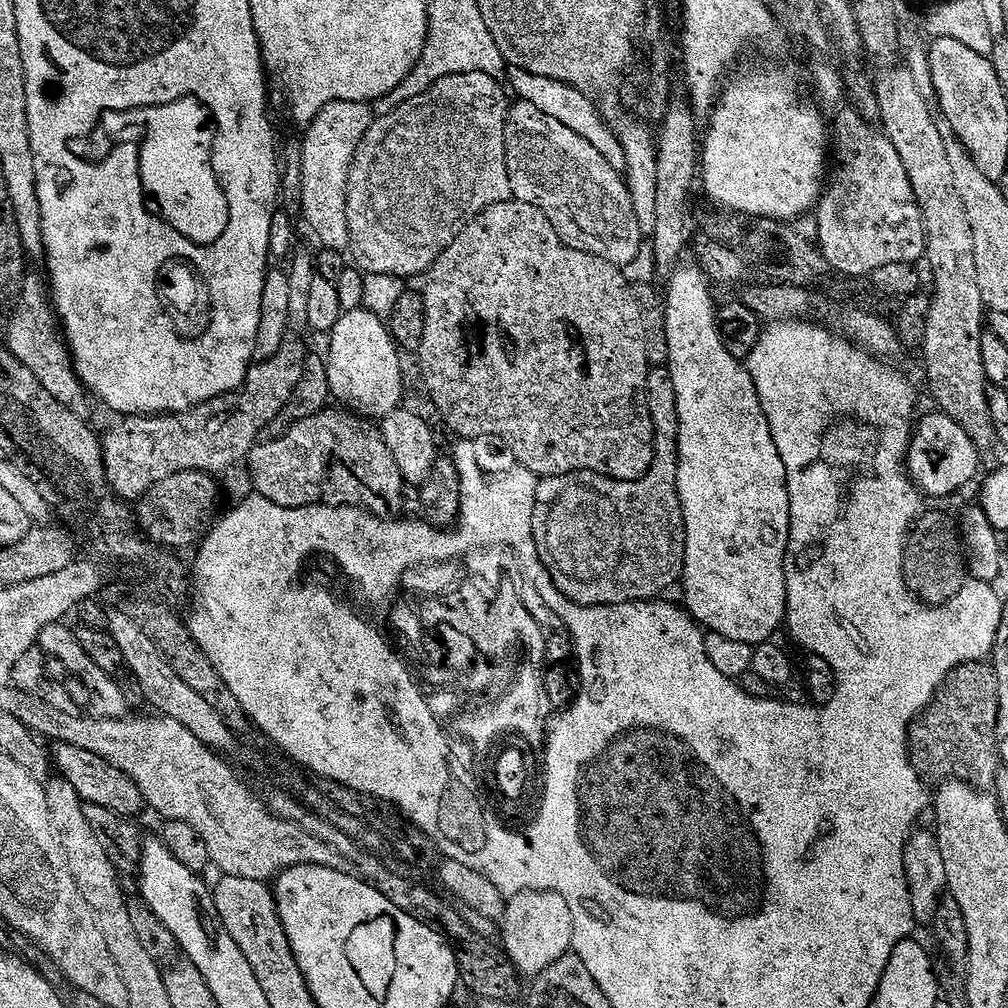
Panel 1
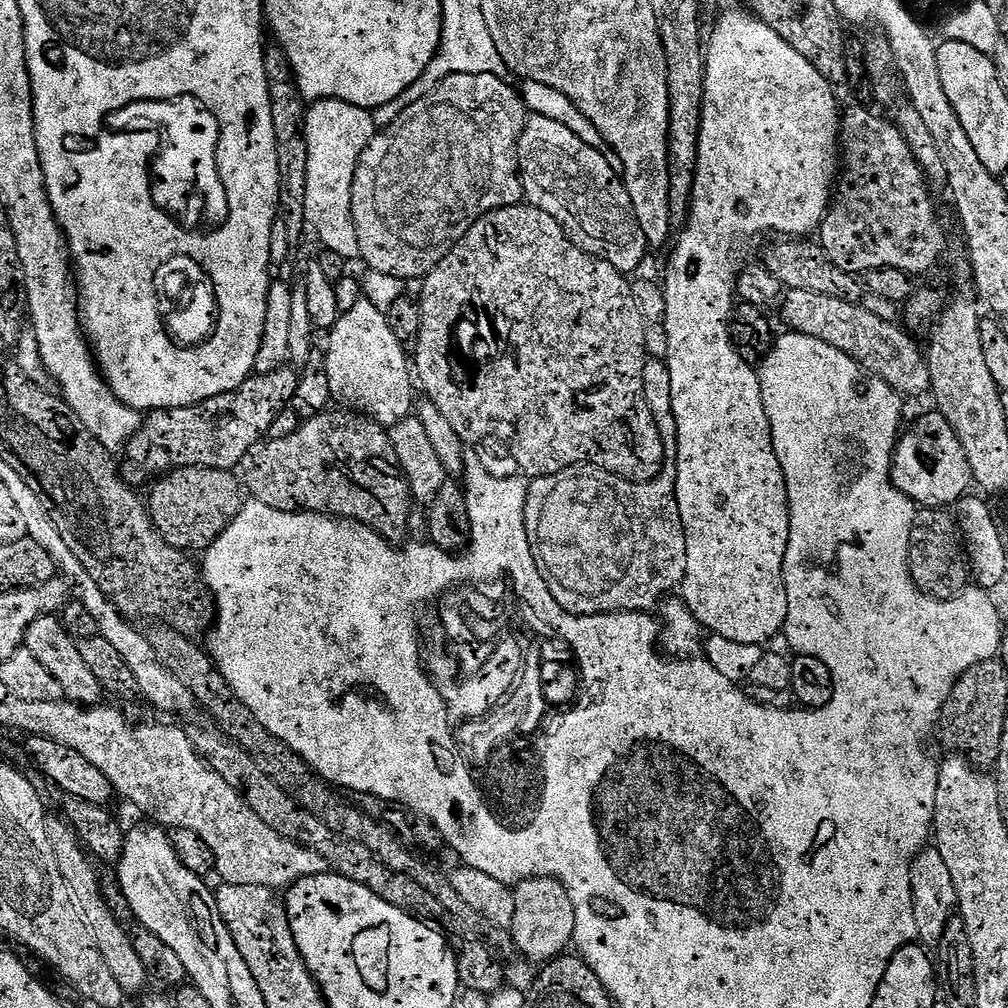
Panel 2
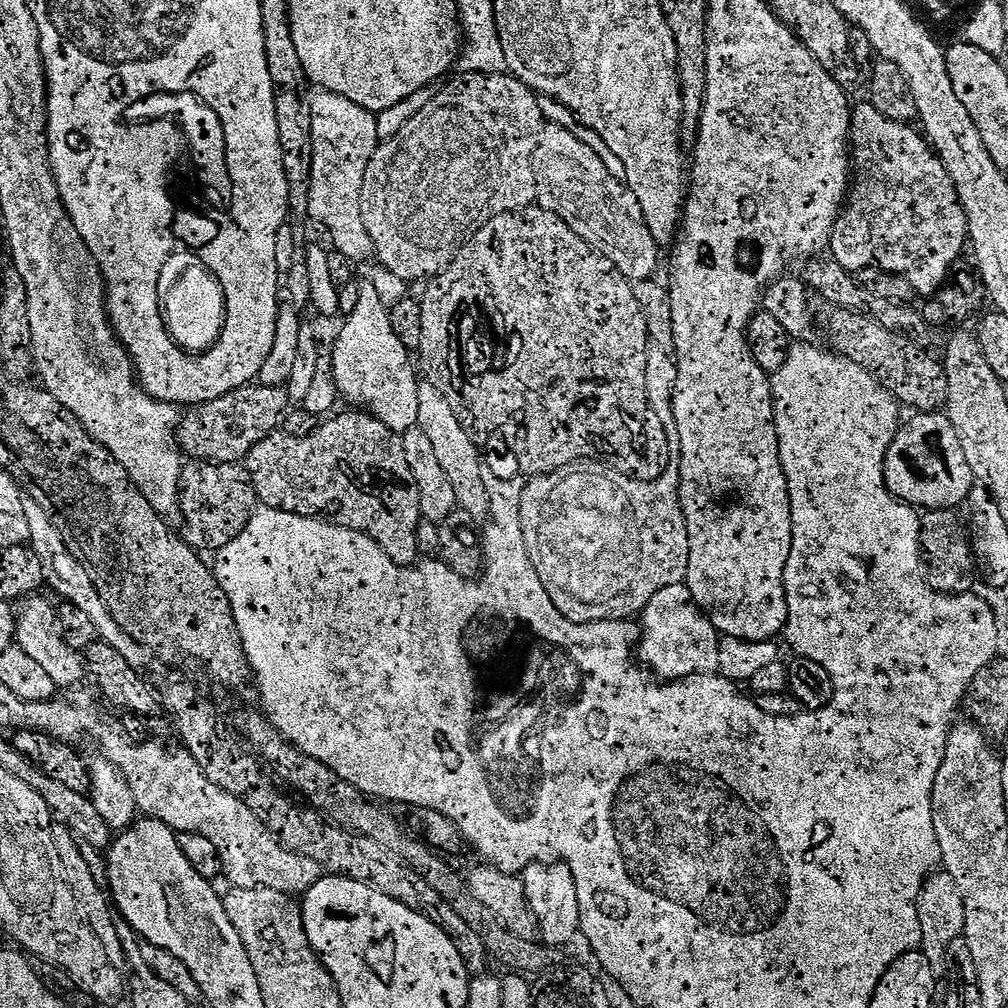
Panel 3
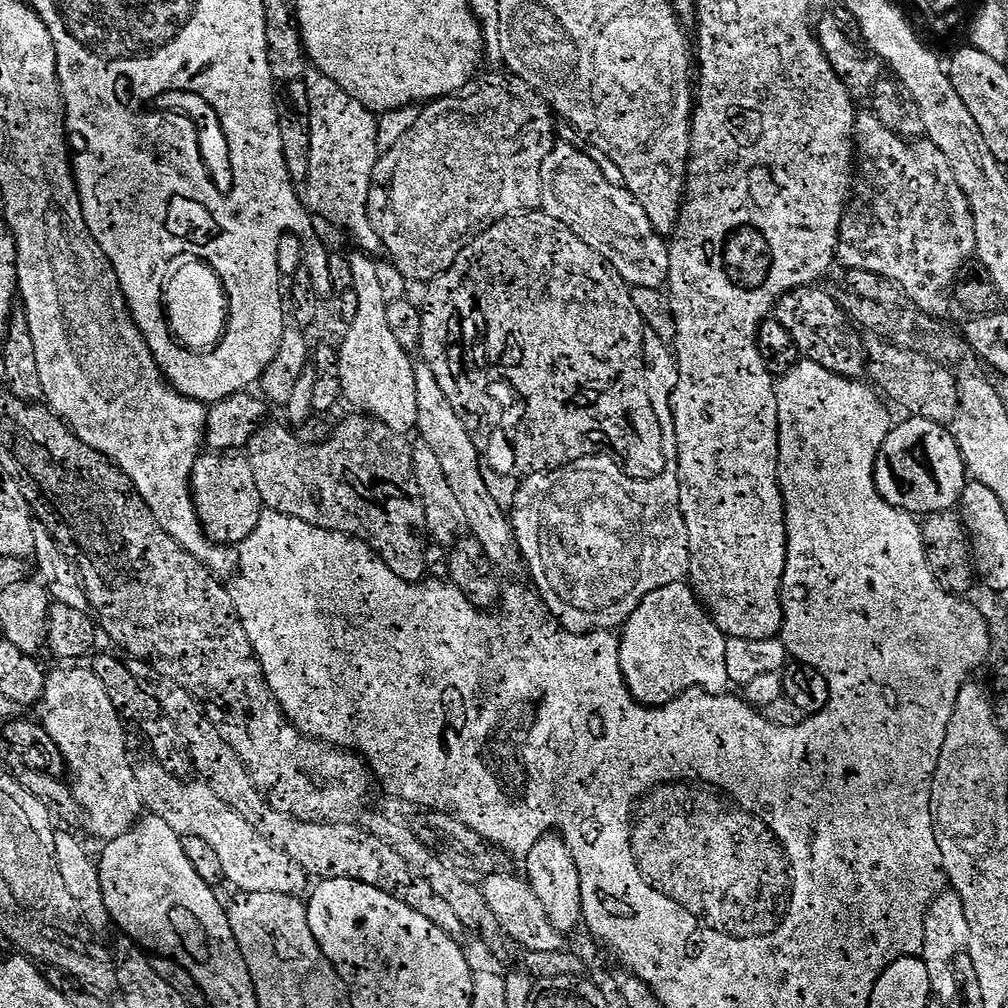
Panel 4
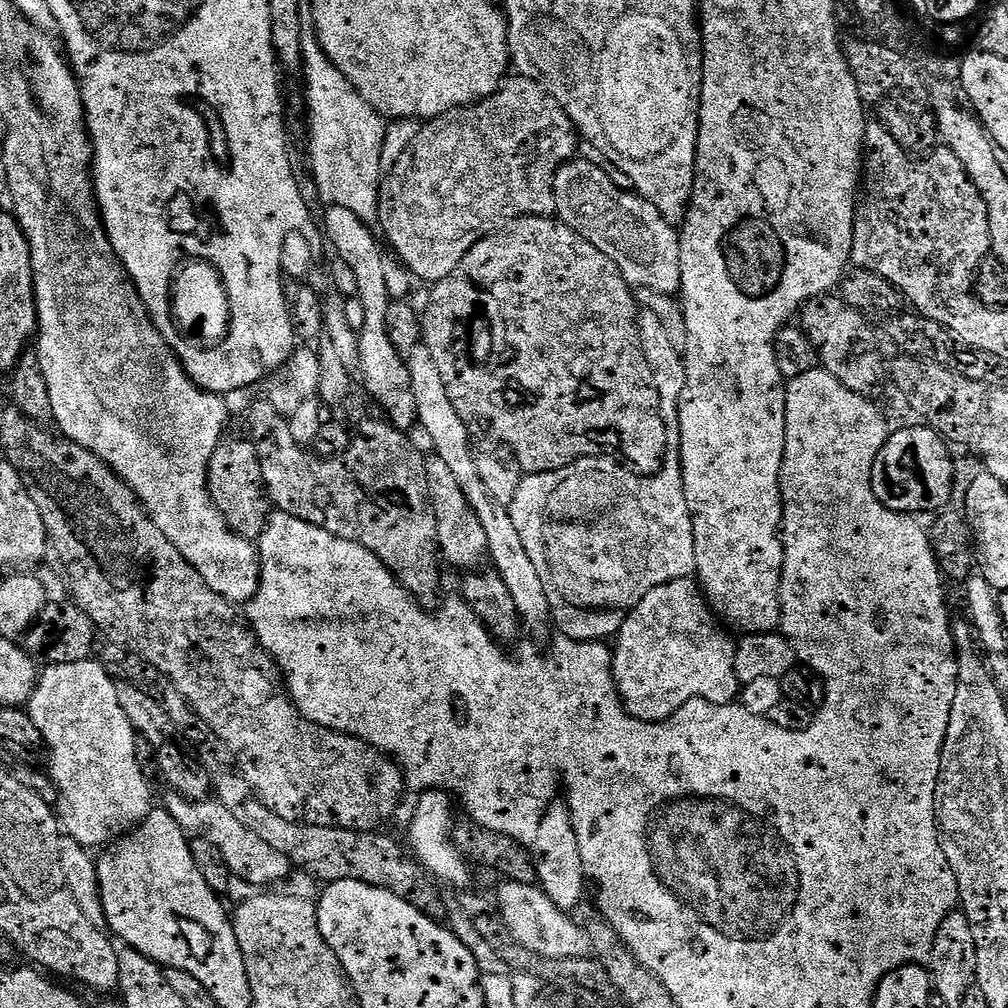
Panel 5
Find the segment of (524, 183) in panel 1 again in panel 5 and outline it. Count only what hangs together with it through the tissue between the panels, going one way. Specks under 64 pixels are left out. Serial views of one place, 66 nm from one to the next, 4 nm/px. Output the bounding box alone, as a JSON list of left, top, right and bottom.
[555,158,682,297]

